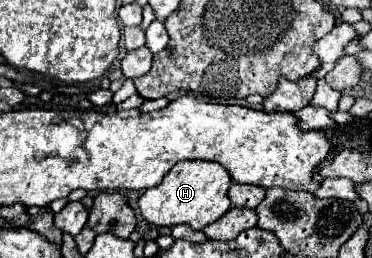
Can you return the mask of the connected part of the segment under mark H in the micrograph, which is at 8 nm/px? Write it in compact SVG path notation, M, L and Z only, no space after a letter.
M179 161L159 185L147 189L139 197L139 209L143 217L157 227L189 225L195 231L201 231L209 223L217 221L231 209L227 191L231 187L231 175L225 167L213 161Z

